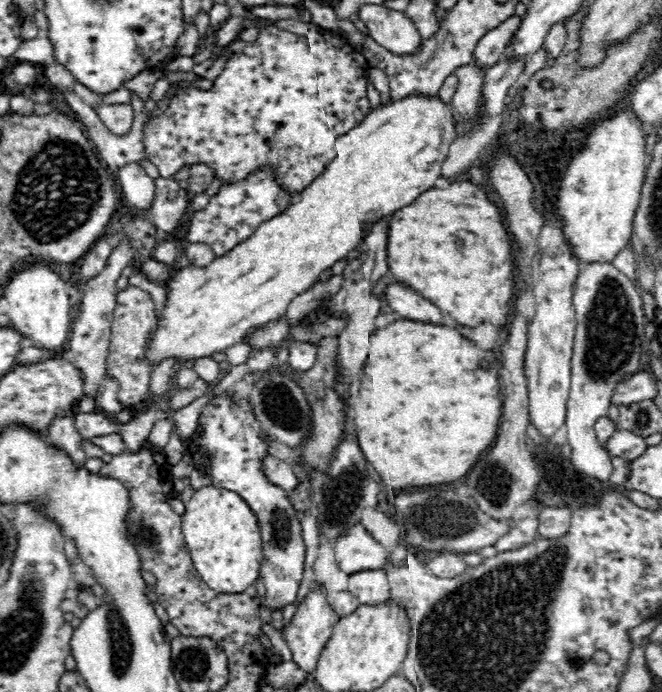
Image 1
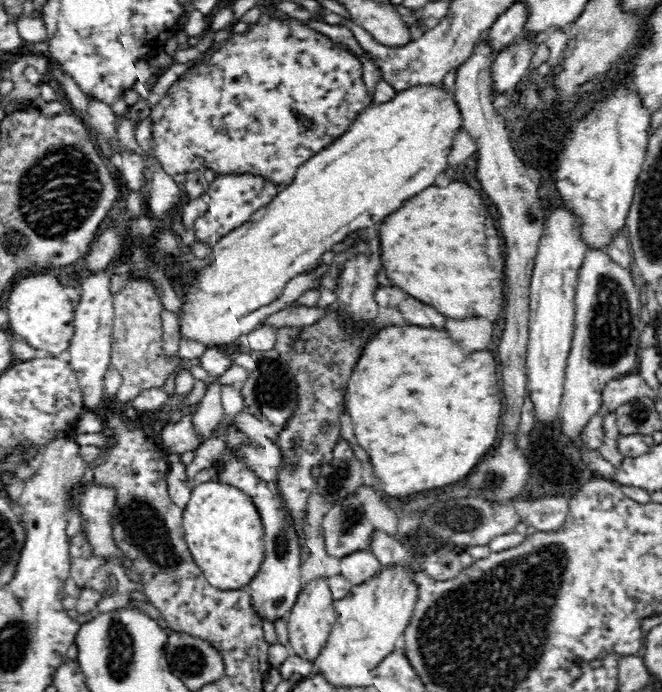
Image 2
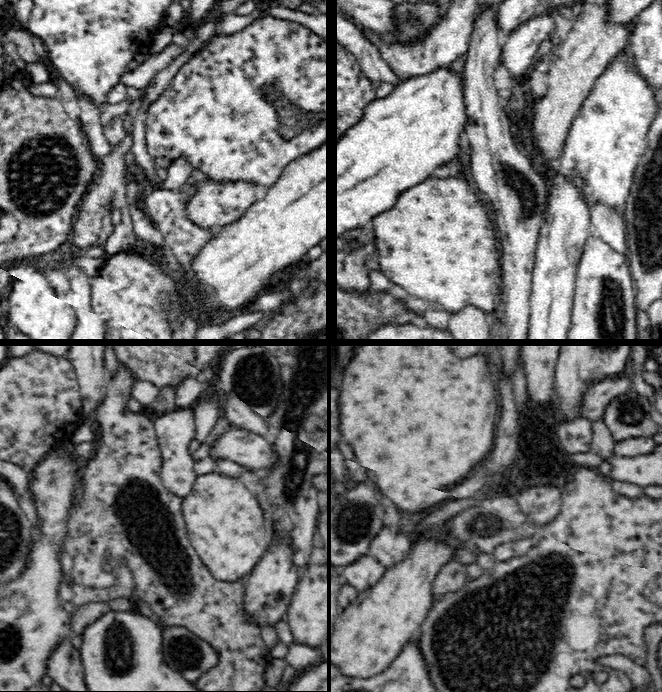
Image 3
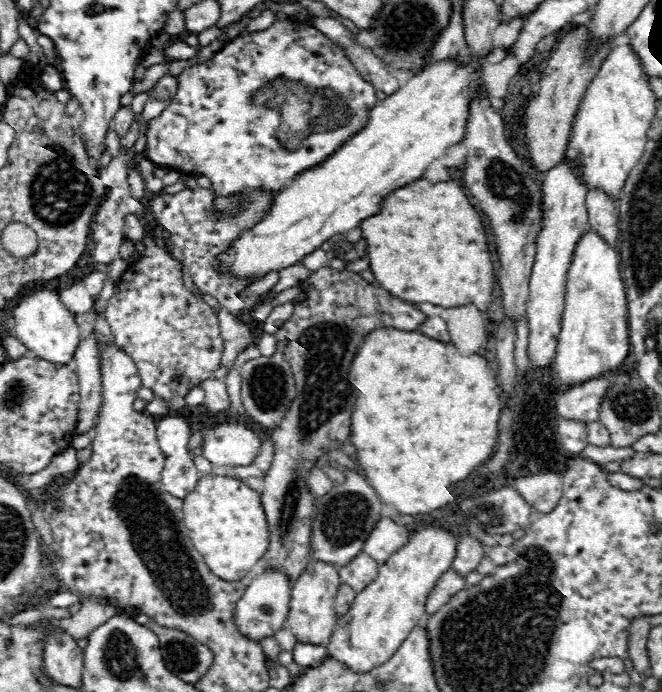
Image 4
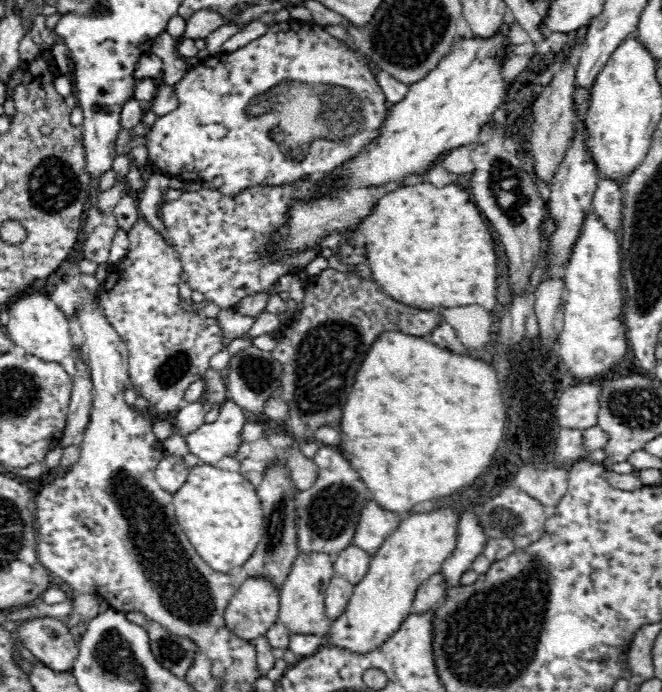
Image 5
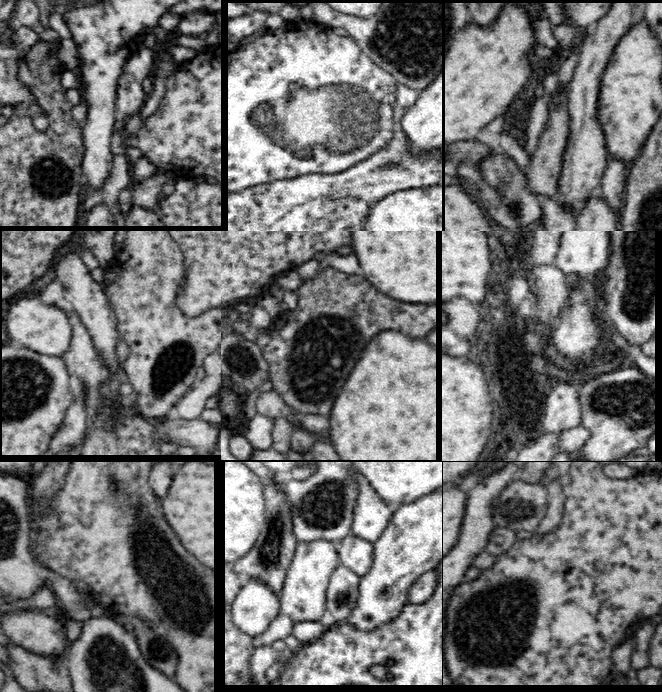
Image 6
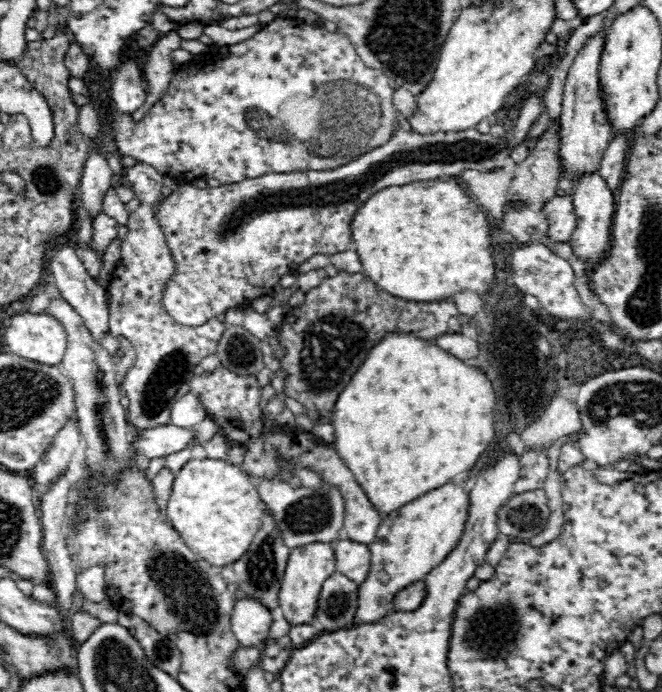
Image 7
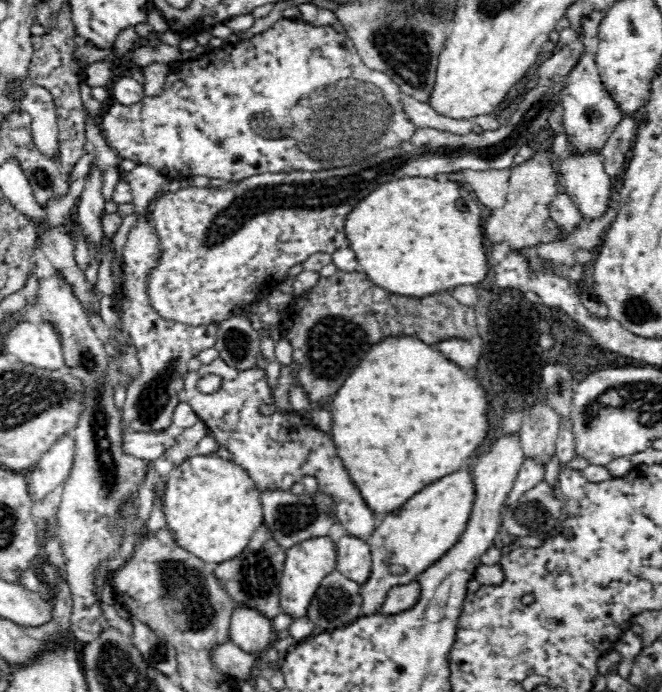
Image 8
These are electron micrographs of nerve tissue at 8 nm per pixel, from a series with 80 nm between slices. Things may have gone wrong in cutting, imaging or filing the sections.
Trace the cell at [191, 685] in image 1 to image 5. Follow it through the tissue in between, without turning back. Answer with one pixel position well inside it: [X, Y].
[178, 654]

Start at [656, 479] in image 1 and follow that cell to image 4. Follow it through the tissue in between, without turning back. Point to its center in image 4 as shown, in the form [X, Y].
[644, 466]

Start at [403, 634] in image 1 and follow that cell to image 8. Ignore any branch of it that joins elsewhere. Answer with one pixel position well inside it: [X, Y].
[410, 540]

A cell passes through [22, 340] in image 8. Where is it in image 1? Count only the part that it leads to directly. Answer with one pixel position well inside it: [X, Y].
[39, 306]

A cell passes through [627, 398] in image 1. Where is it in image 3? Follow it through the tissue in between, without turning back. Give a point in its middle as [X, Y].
[601, 395]

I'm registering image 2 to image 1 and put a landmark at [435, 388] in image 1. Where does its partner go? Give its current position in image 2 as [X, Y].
[433, 389]

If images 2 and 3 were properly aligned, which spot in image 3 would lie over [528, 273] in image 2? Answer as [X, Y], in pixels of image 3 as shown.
[528, 269]

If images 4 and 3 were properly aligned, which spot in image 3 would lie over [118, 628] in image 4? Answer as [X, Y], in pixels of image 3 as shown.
[116, 625]

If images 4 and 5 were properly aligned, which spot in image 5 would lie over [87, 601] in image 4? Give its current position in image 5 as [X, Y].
[81, 596]

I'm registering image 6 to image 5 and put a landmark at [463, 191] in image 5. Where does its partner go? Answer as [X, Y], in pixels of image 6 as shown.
[466, 193]

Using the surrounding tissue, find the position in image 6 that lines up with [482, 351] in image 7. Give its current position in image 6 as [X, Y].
[475, 350]

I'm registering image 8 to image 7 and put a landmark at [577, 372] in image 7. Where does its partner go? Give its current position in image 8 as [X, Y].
[577, 372]

